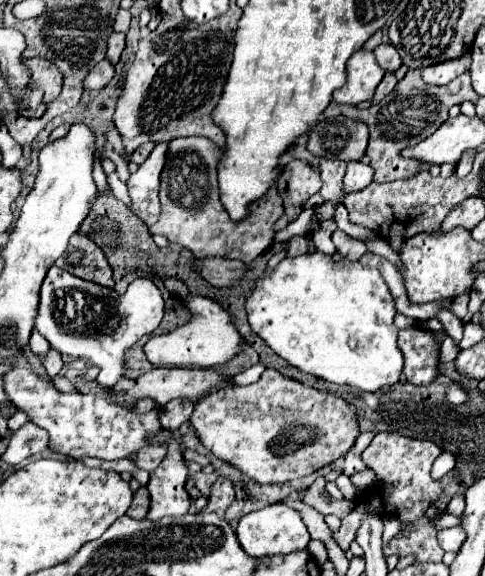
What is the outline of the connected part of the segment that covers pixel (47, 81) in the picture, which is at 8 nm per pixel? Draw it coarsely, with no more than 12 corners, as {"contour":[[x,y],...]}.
{"contour":[[24,59],[44,103],[60,95],[62,75],[46,59]]}

